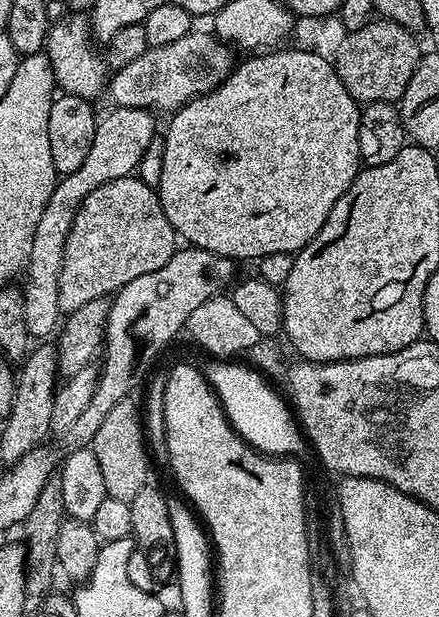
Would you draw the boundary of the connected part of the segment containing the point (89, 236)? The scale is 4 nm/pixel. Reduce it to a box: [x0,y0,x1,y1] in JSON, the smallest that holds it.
[59,177,177,312]

